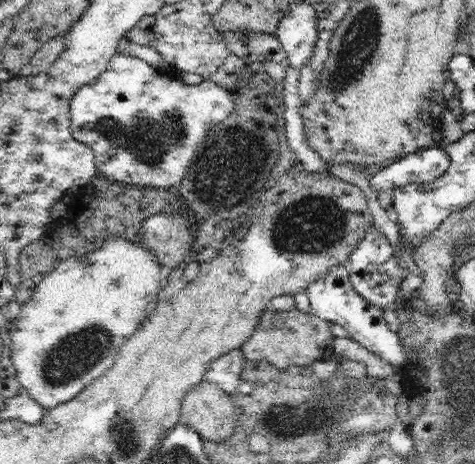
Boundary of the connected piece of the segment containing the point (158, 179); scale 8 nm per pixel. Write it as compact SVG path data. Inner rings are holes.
M116 53L111 58L107 69L100 74L97 79L81 86L78 92L74 94L69 108L70 130L76 140L92 148L97 170L100 170L108 178L117 180L118 182L136 184L142 187L168 188L168 186L179 184L180 180L184 178L184 174L186 174L186 170L188 170L188 166L190 166L190 162L192 162L194 154L196 154L196 148L198 148L198 144L202 142L206 133L216 128L226 117L231 116L234 109L234 101L232 100L229 90L225 90L222 86L219 86L210 79L203 79L200 84L188 85L181 79L172 75L170 71L160 70L140 58L128 54Z

